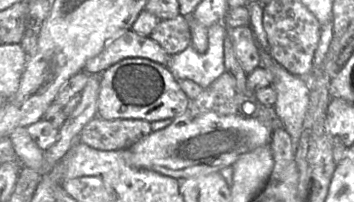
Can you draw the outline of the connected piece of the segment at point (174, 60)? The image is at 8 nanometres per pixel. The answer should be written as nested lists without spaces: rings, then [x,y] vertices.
[[[218,22],[208,28],[208,49],[199,53],[189,44],[185,50],[170,56],[167,67],[177,79],[189,79],[202,88],[208,87],[225,72],[224,39],[226,27]]]

